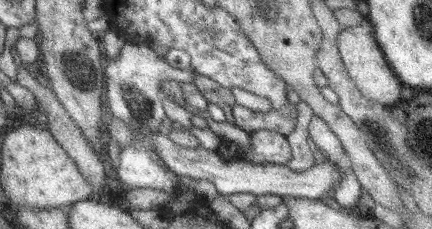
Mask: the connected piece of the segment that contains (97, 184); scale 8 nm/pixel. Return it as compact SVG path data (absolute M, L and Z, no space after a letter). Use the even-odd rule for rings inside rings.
M27 64L17 65L18 70L22 70L18 73L18 85L22 85L22 87L26 87L34 97L36 97L36 101L38 103L38 107L40 109L44 109L44 113L46 113L46 119L48 119L48 130L56 139L56 142L68 152L68 156L76 162L76 166L78 166L78 170L82 172L84 178L92 184L93 193L99 192L103 186L105 181L105 173L110 172L110 168L108 165L101 161L101 158L98 154L94 153L92 147L90 147L88 141L84 139L84 135L82 132L79 132L78 127L74 124L74 121L66 114L66 109L60 103L57 95L52 91L52 88L48 88L44 85L41 85L36 78L34 78L28 70L26 70Z

